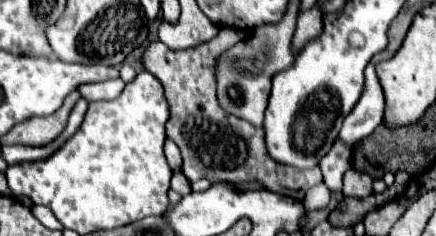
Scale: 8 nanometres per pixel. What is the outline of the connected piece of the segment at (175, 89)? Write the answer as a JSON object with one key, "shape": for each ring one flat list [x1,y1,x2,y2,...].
{"shape":[[221,28,213,40,197,48,175,52,169,50,163,42,153,42,147,48,143,56,143,66,147,72,155,74,161,80,171,110,171,118,167,122,167,138,171,138,181,148,183,174,191,182,197,182,201,178,207,178,213,184,257,180,271,192,303,202,307,190,323,180,319,166,313,166,313,170,293,170,293,166,281,166,279,162,273,162,273,158,269,158,269,152,265,150,263,128,225,114,225,110,221,110,217,102,217,58,221,56,221,52,229,50,247,36,247,30]]}

